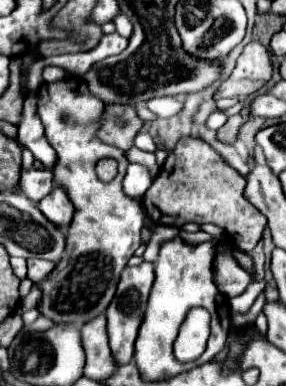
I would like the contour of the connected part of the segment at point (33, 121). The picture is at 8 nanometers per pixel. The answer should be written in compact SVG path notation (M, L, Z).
M28 94L24 100L24 122L18 126L18 142L28 148L36 160L44 164L44 168L52 168L56 162L56 152L48 144L44 136L42 122L36 114L36 96Z

